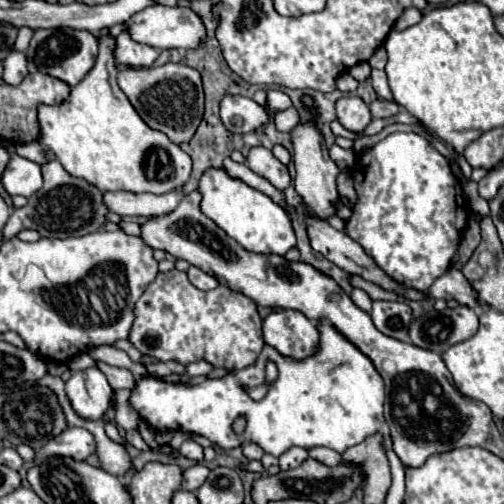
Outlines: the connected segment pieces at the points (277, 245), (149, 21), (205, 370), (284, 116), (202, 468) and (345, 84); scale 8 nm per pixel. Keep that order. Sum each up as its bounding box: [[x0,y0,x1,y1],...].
[[200,169,296,255],[124,5,206,49],[180,361,212,383],[274,107,300,133],[182,465,208,491],[336,71,359,92]]

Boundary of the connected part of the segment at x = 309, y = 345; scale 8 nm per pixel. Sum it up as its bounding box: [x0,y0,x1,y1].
[262,309,318,359]

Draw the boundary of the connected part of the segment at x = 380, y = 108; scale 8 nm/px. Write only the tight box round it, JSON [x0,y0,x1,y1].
[370,99,398,119]

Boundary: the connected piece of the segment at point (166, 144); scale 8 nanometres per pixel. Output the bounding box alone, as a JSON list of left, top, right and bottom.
[38,29,192,193]

